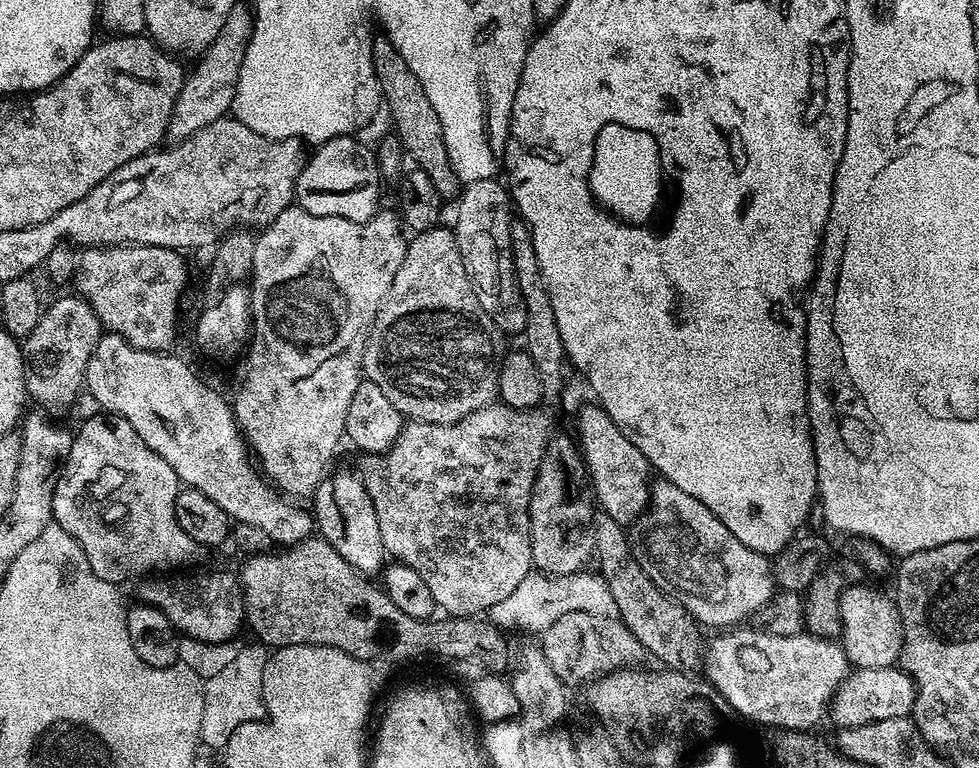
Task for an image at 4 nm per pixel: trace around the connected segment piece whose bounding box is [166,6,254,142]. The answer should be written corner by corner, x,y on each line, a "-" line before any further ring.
237,6
230,10
218,38
199,53
196,69
185,75
184,85
174,102
170,122
166,133
167,139
179,142
198,134
210,122
225,119
232,107
232,99
238,86
238,74
242,70
242,58
246,58
246,46
252,36
253,13
247,7

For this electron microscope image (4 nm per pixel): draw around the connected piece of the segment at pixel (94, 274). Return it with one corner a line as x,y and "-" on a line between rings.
153,244
85,247
74,277
75,291
94,310
101,329
123,336
136,348
167,353
176,340
176,311
184,288
184,260
174,248

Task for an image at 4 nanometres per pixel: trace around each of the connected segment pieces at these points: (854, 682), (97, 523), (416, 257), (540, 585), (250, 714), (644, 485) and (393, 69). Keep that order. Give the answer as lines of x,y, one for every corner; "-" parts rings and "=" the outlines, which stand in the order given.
903,667
856,668
840,686
830,705
830,720
840,728
857,728
882,718
908,716
916,701
916,683
=
92,414
85,420
88,421
80,429
78,427
75,429
72,445
70,446
70,454
64,460
64,467
60,477
56,480
56,489
52,499
52,519
54,523
62,530
66,530
66,534
76,541
76,545
82,546
86,563
91,566
94,574
98,574
100,580
109,580
111,584
119,585
121,583
120,580
128,580
131,576
144,578
149,574
155,573
157,570
179,569
176,567
183,560
190,559
195,552
198,552
198,545
186,535
182,530
182,526
178,526
176,521
176,493
182,487
180,479
174,474
174,470
170,470
170,465
162,458
158,458
158,454
138,436
134,428
130,426
130,422
126,422
126,418
111,414
=
437,226
425,232
415,233
408,240
408,249
402,258
402,266
398,266
398,274
394,274
394,282
390,286
386,298
380,303
380,309
372,323
372,329
368,332
362,369
363,375
370,382
374,382
374,386
379,386
382,394
386,394
386,398
390,398
390,402
394,402
394,406
401,416
412,422
421,420
427,424
438,425
457,424
458,421
469,416
474,410
484,408
497,399
496,387
498,386
500,361
506,352
506,347
504,348
505,337
502,335
500,327
490,318
490,314
486,314
486,310
482,310
482,302
478,302
478,294
474,290
472,279
468,277
464,259
458,250
456,233
451,227
444,227
=
529,571
528,576
518,582
518,587
508,597
502,598
498,606
488,609
487,619
501,630
521,628
524,632
536,631
536,634
540,634
554,622
558,622
562,614
581,612
594,614
598,618
617,618
618,606
614,603
614,594
610,594
610,586
606,586
603,576
595,571
588,571
575,572
560,583
556,583
543,572
=
258,642
253,645
243,645
236,660
233,660
216,675
208,678
203,685
204,706
200,735
201,743
206,748
208,746
222,750
238,726
256,723
265,717
262,675
270,654
265,645
=
591,403
581,410
576,420
576,428
580,431
580,448
584,451
584,464
592,475
591,495
594,500
596,495
595,503
599,511
614,518
614,522
631,526
636,519
639,521
645,515
650,503
650,465
642,450
638,450
638,446
634,446
634,442
630,442
622,430
618,430
610,414
606,414
599,403
=
383,34
373,39
372,65
380,79
380,95
386,105
386,112
388,108
392,115
392,124
396,127
395,135
411,163
423,170
430,182
434,182
434,190
438,190
440,197
455,197
461,191
462,185
456,177
454,166
450,166
450,154
446,154
446,142
442,138
442,122
438,122
438,114
434,114
434,106
430,106
426,90
422,90
422,82
418,82
414,70
406,66
406,58
398,54
396,47

